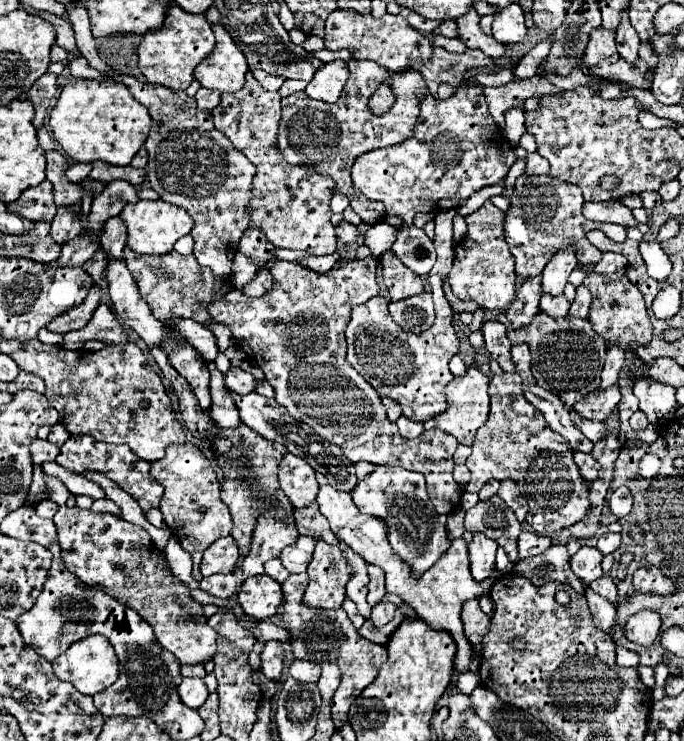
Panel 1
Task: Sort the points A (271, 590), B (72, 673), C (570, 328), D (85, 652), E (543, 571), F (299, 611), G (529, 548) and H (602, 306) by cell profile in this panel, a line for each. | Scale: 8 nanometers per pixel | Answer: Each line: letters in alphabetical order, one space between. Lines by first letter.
A
B D
C
E
F
G
H

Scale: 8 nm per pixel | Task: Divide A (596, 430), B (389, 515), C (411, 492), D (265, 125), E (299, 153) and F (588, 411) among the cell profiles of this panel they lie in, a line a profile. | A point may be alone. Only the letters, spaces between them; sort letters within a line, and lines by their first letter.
A
B C
D
E
F

